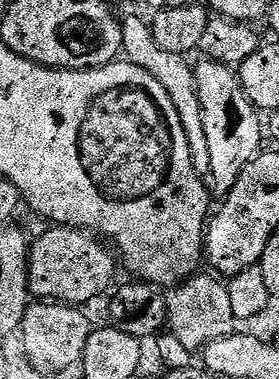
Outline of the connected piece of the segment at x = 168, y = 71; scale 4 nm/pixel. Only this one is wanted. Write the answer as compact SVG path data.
M123 16L121 23L122 48L125 56L132 59L135 65L145 65L147 71L156 75L156 79L160 79L160 83L164 83L164 91L168 91L178 112L178 121L181 122L183 131L186 133L190 153L195 159L209 158L208 143L202 126L202 111L198 107L198 91L194 87L194 71L191 62L186 62L189 60L185 56L164 51L164 47L160 47L160 43L156 43L153 28L147 22L145 25L140 18Z

